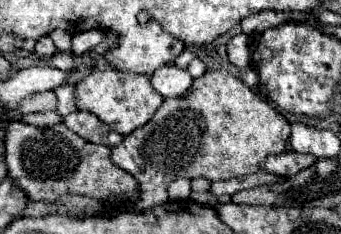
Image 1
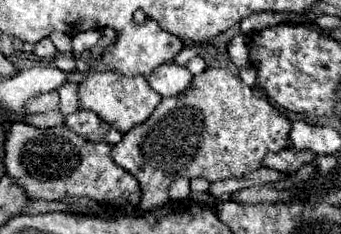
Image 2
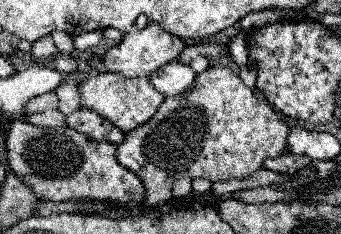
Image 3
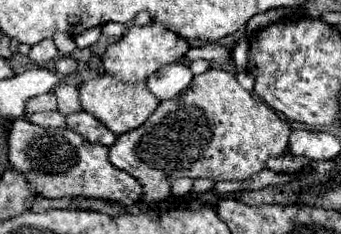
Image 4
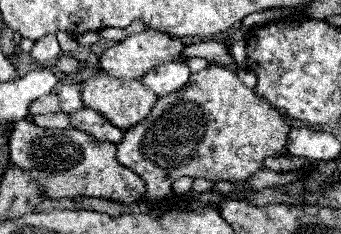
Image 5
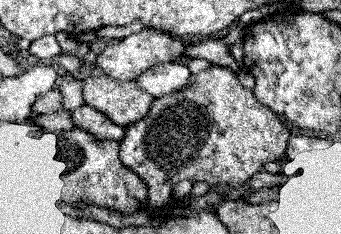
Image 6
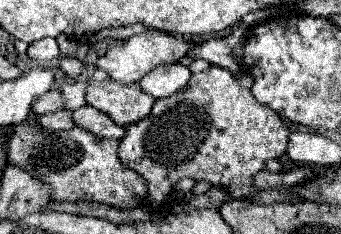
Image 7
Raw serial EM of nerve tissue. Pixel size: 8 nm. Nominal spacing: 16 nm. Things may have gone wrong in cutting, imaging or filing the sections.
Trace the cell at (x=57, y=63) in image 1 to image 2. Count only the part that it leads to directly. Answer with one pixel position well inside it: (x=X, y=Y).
(x=65, y=62)

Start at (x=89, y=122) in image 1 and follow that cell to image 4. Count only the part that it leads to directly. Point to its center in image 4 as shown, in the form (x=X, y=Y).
(x=86, y=126)

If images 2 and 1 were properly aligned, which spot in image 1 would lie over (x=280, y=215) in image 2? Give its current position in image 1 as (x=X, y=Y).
(x=279, y=217)

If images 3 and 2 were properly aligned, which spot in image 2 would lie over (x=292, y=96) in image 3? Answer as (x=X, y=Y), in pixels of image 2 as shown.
(x=293, y=93)

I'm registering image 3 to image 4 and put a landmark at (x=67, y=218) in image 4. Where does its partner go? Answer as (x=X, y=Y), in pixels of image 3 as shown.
(x=73, y=222)

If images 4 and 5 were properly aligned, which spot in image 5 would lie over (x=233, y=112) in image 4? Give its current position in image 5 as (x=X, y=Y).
(x=231, y=110)

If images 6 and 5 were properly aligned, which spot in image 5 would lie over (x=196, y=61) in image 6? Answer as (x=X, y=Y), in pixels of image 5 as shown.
(x=196, y=60)

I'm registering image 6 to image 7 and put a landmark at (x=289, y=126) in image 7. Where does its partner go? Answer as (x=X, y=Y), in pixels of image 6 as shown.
(x=289, y=130)

